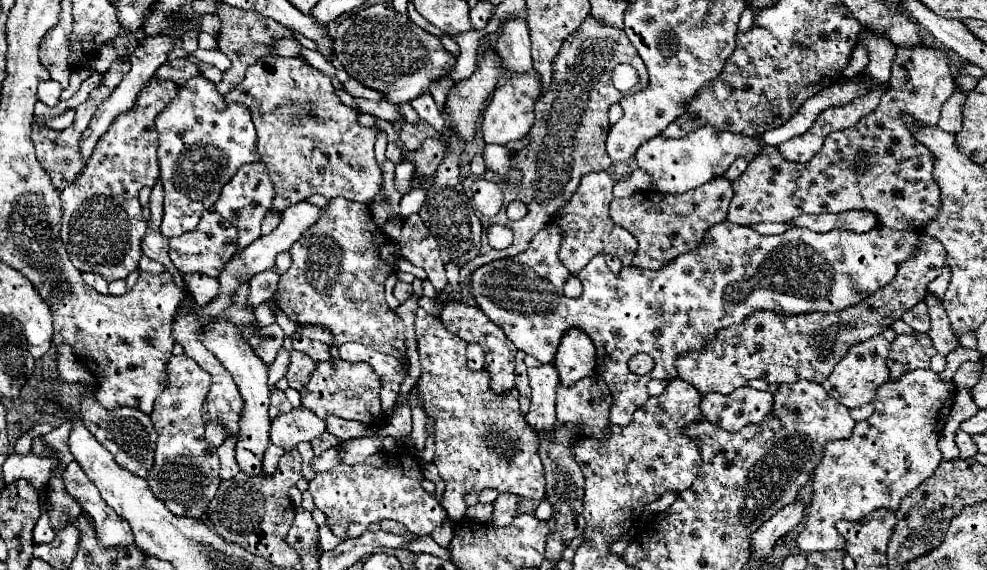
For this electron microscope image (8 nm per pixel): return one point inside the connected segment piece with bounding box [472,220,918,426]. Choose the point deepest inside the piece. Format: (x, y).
(665, 312)

